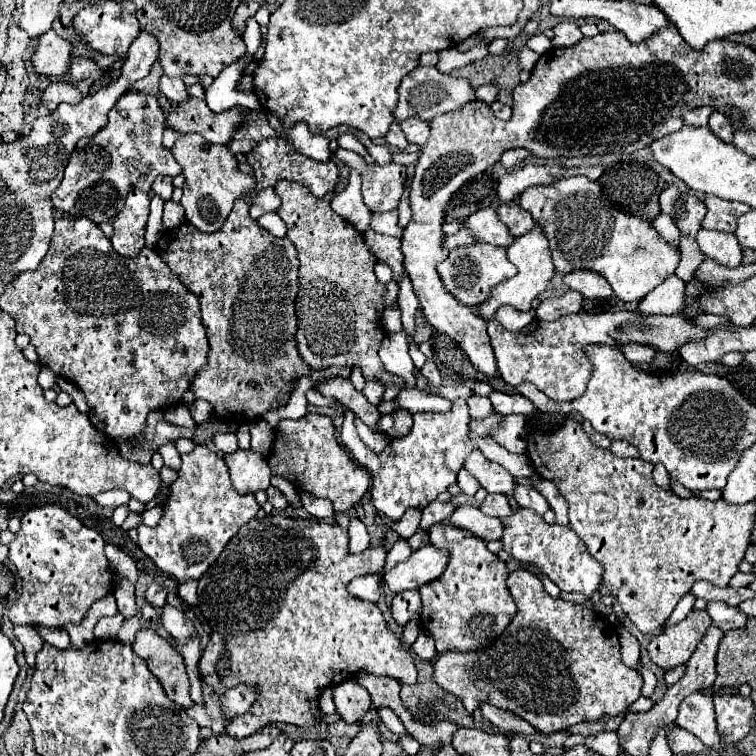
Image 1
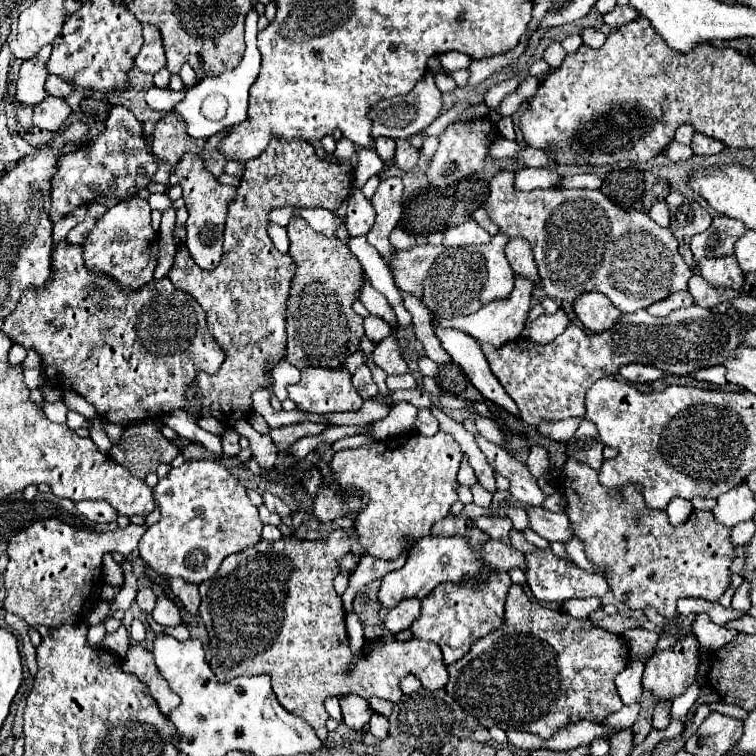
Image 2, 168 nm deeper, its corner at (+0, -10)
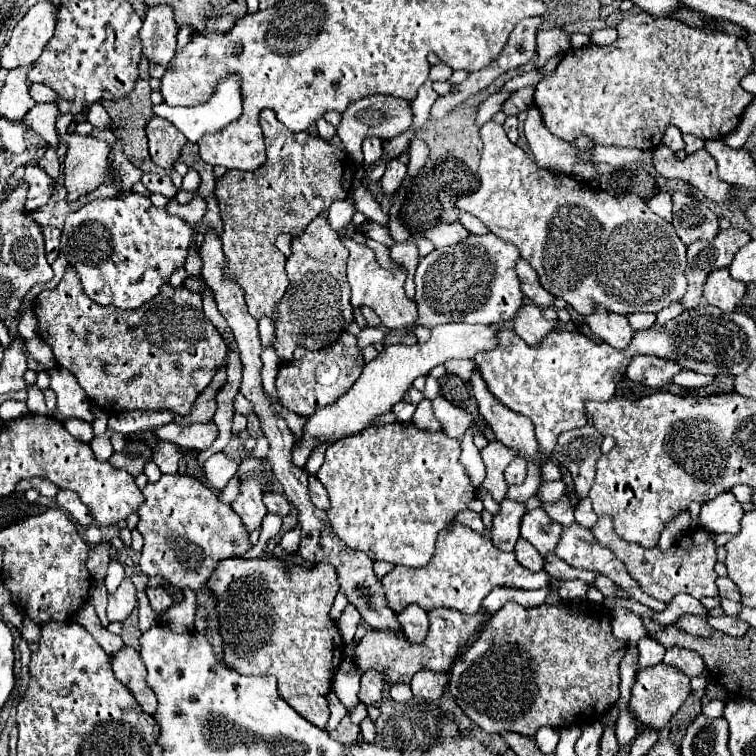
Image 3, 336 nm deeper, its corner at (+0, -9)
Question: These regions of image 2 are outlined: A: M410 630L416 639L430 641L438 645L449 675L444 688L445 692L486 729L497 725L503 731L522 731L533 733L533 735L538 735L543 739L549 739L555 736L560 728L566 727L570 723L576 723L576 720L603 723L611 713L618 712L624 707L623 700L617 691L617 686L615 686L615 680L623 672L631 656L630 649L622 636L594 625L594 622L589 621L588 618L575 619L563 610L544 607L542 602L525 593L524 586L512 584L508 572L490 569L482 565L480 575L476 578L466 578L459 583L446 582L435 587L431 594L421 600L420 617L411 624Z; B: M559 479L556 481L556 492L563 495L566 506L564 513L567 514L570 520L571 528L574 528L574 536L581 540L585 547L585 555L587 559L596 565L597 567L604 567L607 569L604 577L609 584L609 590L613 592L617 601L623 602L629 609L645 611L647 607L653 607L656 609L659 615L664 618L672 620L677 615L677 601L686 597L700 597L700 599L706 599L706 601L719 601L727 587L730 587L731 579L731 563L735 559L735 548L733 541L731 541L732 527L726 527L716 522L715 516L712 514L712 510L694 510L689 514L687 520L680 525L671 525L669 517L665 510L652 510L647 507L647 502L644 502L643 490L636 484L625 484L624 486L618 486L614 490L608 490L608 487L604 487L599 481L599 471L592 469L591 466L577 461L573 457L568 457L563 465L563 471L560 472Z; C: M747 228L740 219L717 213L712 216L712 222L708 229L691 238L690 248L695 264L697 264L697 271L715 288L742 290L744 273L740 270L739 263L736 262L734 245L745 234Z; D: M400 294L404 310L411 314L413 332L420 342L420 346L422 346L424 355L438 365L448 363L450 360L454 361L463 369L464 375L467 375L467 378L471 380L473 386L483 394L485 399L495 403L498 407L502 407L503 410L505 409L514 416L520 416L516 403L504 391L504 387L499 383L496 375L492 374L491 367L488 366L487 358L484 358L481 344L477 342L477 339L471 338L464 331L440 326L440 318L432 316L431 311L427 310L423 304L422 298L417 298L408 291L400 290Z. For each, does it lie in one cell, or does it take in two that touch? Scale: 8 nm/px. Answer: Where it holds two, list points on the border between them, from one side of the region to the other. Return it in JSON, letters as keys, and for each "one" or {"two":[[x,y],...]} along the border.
{"A":{"two":[[511,583],[505,597],[503,624],[481,637],[463,656],[446,666]]},"B":"one","C":{"two":[[734,254],[706,256],[697,265]]},"D":{"two":[[432,316],[431,326],[433,332],[451,359]]}}

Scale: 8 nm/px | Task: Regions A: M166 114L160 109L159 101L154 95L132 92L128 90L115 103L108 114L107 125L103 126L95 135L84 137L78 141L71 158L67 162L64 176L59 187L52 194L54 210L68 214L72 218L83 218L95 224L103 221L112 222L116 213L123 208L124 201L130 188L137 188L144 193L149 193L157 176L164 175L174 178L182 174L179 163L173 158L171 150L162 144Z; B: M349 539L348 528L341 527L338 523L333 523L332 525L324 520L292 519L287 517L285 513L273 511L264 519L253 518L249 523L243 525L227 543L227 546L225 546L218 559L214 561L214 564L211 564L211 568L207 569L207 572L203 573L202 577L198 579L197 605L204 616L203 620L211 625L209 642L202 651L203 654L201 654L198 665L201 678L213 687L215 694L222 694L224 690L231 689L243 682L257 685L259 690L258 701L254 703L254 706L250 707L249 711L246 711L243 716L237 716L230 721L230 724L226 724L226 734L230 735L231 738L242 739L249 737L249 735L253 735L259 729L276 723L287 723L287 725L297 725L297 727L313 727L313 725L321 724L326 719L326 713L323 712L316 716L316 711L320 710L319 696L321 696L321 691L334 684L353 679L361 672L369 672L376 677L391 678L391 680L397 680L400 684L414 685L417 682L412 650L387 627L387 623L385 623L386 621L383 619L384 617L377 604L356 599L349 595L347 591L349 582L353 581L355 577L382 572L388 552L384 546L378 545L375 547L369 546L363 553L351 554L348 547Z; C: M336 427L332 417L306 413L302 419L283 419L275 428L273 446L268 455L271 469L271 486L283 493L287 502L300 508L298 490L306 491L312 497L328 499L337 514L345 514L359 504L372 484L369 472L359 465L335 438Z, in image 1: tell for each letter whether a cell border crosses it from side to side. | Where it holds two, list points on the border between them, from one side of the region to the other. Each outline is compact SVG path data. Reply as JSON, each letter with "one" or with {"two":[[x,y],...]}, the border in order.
{"A":"one","B":"one","C":{"two":[[272,474],[274,473],[286,478],[297,490]]}}

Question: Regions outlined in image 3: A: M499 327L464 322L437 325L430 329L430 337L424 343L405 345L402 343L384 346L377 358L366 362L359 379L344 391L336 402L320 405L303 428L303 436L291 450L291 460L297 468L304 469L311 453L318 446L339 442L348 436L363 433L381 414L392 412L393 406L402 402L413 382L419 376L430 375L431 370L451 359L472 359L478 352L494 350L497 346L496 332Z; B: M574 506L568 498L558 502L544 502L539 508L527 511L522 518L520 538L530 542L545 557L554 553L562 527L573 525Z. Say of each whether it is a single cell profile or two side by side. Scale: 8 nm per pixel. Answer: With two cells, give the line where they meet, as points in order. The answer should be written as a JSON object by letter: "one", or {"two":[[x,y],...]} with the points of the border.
{"A":"one","B":{"two":[[542,506],[544,511],[561,527]]}}

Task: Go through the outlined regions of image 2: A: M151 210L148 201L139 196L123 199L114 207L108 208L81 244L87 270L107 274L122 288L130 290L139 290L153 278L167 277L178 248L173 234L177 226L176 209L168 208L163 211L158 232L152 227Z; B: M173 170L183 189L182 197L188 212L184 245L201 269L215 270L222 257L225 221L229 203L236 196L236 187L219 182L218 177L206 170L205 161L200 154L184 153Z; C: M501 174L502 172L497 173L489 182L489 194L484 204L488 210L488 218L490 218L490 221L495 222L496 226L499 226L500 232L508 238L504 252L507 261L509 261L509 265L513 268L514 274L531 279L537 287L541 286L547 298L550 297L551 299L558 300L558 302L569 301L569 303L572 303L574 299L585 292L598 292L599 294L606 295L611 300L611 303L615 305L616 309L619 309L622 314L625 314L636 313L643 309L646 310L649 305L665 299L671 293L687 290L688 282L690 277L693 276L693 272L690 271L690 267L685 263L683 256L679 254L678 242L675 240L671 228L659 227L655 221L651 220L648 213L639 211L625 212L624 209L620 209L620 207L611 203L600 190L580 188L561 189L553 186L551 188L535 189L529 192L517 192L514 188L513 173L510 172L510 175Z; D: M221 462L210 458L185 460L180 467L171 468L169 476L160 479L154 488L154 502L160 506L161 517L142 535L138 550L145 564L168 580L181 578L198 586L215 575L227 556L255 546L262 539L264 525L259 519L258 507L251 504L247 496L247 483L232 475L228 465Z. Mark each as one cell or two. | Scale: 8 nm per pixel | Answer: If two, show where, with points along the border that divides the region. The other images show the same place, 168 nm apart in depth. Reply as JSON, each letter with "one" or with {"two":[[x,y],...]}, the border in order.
{"A":{"two":[[158,232],[156,242],[157,261],[153,272],[154,277]]},"B":"one","C":{"two":[[508,238],[523,237],[530,245],[540,285]]},"D":"one"}

